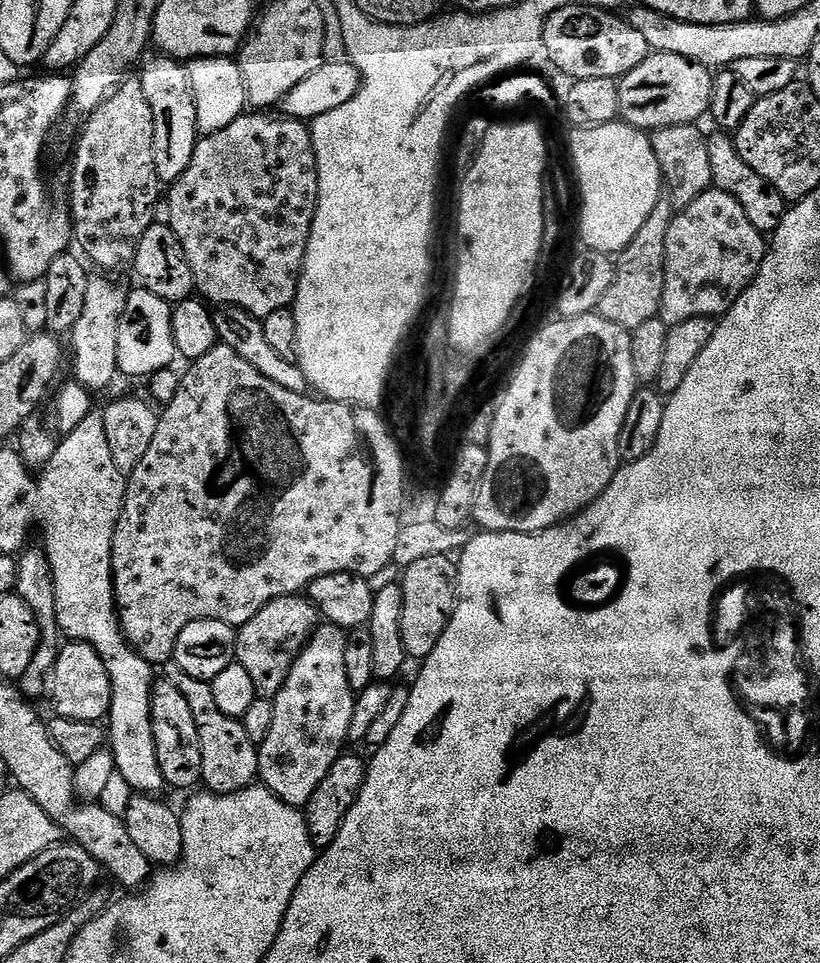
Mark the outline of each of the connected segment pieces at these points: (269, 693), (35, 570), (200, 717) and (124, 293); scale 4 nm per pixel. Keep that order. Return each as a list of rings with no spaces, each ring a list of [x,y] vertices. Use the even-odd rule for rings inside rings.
[[[303,595],[283,596],[258,610],[250,622],[240,627],[236,634],[235,663],[243,666],[254,681],[254,690],[261,700],[273,701],[286,682],[298,654],[316,633],[322,617],[311,600]]]
[[[28,546],[19,553],[16,565],[18,566],[18,582],[16,583],[15,595],[21,596],[34,610],[34,618],[40,627],[40,644],[34,650],[34,658],[30,661],[30,666],[26,674],[21,676],[18,687],[29,700],[39,701],[39,696],[49,691],[50,677],[54,666],[58,662],[58,654],[62,647],[62,633],[56,621],[56,587],[54,586],[54,574],[50,566],[50,558],[44,552],[43,547]]]
[[[175,662],[166,668],[166,679],[178,686],[179,692],[186,697],[190,711],[194,713],[194,726],[198,726],[198,744],[202,750],[202,774],[200,779],[207,791],[223,794],[247,788],[258,776],[258,746],[250,742],[243,723],[235,716],[222,714],[214,702],[214,690],[206,680],[186,674],[182,666]]]
[[[96,274],[91,277],[86,286],[86,306],[82,310],[82,318],[78,318],[78,322],[73,326],[70,333],[70,339],[72,339],[72,348],[70,344],[70,352],[76,355],[76,376],[74,376],[75,383],[81,384],[82,387],[89,390],[97,390],[96,388],[108,388],[112,384],[112,379],[118,376],[118,330],[120,329],[120,320],[124,317],[124,311],[126,310],[126,302],[128,301],[129,289],[123,288],[120,284],[115,284],[115,279],[109,278],[104,274]]]

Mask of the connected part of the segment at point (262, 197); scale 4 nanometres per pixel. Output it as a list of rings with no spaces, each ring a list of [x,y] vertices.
[[[245,114],[238,117],[230,126],[197,139],[194,158],[186,166],[186,174],[170,185],[166,192],[166,202],[170,206],[170,218],[166,222],[169,228],[178,234],[182,250],[186,250],[186,262],[194,274],[195,291],[209,305],[241,308],[251,316],[265,317],[274,314],[274,310],[292,308],[296,299],[296,287],[300,284],[300,269],[304,266],[304,255],[310,242],[310,230],[316,217],[318,202],[318,162],[312,145],[312,129],[303,120],[293,120],[283,114]]]

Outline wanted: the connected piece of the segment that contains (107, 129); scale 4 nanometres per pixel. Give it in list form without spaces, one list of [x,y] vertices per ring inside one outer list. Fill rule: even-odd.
[[[125,78],[120,81],[115,89],[99,105],[90,113],[87,113],[84,129],[80,132],[80,141],[76,144],[76,153],[72,156],[72,204],[70,203],[70,211],[72,214],[72,230],[74,233],[75,243],[80,244],[79,251],[83,253],[89,261],[93,260],[97,264],[99,271],[104,274],[116,274],[112,272],[120,272],[124,267],[131,265],[136,258],[136,243],[142,238],[142,234],[146,234],[146,230],[150,230],[152,224],[157,223],[156,206],[162,200],[162,181],[160,175],[156,172],[156,131],[154,130],[154,118],[150,106],[146,102],[146,94],[142,90],[139,79]]]

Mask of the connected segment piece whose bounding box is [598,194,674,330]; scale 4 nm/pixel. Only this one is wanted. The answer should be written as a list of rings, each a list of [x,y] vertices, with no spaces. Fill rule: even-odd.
[[[661,194],[654,210],[650,210],[650,218],[642,222],[642,230],[638,230],[638,234],[634,234],[634,238],[618,253],[614,264],[616,273],[610,282],[610,290],[602,294],[599,315],[629,330],[660,315],[666,270],[666,234],[670,234],[673,215],[670,198]]]

